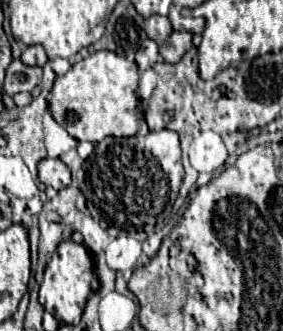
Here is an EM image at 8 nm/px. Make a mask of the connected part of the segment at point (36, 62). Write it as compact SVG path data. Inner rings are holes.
M28 46L28 48L22 52L20 60L22 60L26 66L44 66L44 64L48 62L48 56L46 56L46 52L44 52L42 46Z

